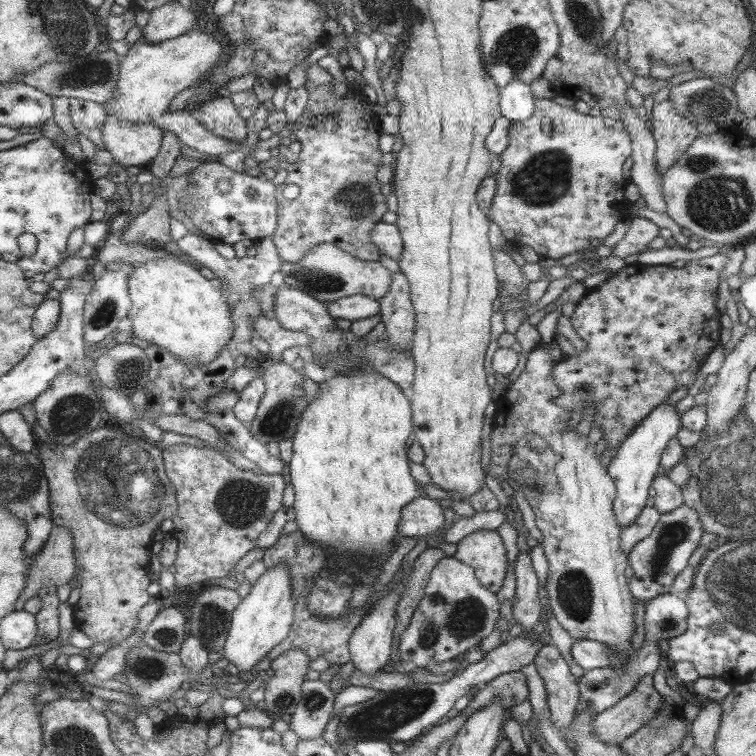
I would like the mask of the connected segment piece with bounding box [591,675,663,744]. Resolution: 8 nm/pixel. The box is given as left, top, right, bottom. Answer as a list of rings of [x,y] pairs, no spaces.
[[[651,675],[641,676],[627,696],[595,714],[591,728],[605,743],[618,744],[633,735],[651,717],[659,716],[663,698],[653,689]]]

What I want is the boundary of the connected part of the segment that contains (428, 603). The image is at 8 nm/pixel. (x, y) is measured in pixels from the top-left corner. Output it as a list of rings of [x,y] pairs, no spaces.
[[[453,557],[439,559],[433,570],[430,572],[424,596],[415,607],[415,611],[411,615],[409,626],[401,635],[399,635],[399,656],[401,662],[411,662],[417,668],[435,664],[435,662],[449,661],[457,654],[465,653],[467,648],[471,648],[473,644],[477,644],[481,638],[485,638],[491,634],[495,620],[499,616],[497,608],[496,594],[486,590],[479,582],[474,574],[475,570],[466,563],[461,563]]]

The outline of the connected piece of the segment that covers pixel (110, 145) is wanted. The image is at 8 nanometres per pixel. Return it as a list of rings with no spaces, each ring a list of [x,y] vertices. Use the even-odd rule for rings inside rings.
[[[106,116],[101,140],[112,159],[123,167],[139,166],[154,160],[162,150],[162,130],[151,122],[131,124]]]

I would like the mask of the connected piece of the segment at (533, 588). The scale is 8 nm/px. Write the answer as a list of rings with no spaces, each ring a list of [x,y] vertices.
[[[523,550],[516,556],[513,564],[516,580],[514,602],[512,602],[513,620],[522,628],[522,632],[538,632],[540,628],[538,579],[531,567],[529,550]]]

